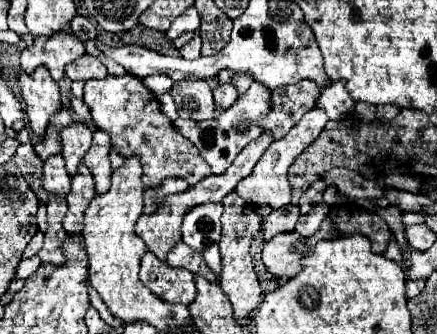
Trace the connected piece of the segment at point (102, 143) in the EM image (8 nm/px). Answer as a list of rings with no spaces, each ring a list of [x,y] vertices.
[[[95,130],[93,132],[93,144],[89,148],[89,152],[85,154],[83,162],[87,164],[87,168],[91,170],[93,178],[95,178],[95,190],[97,194],[105,194],[109,190],[109,182],[111,182],[111,162],[109,162],[109,150],[111,150],[111,138],[109,134]]]

